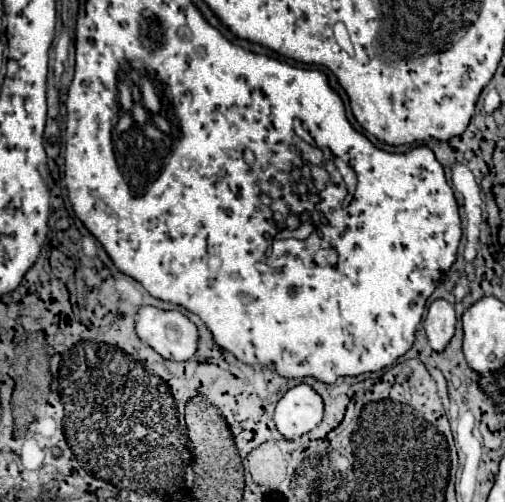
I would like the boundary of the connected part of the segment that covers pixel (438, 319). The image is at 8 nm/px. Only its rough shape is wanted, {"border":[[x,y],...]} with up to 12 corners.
{"border":[[449,301],[431,303],[423,327],[433,351],[445,351],[455,335]]}

